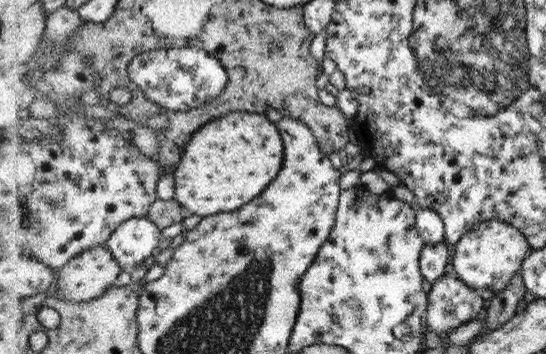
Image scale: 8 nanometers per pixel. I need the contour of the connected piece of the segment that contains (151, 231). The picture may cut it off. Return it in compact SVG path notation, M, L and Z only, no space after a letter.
M138 217L122 224L106 245L113 249L114 256L121 261L122 268L131 272L137 268L140 262L144 262L144 260L157 254L162 239L162 229L153 220L150 220L149 217Z

